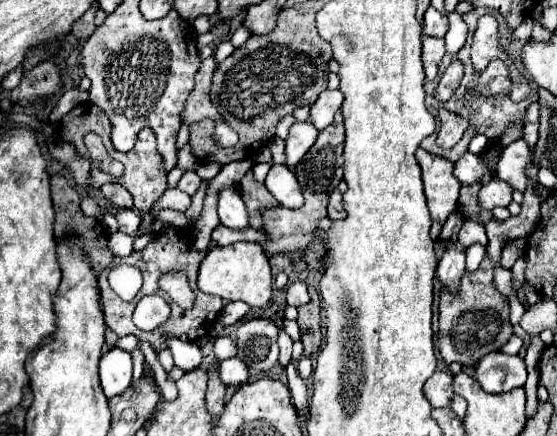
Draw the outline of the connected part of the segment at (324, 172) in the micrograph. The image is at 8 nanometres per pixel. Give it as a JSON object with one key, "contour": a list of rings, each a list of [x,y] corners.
{"contour":[[[338,111],[334,123],[328,125],[324,131],[320,131],[318,141],[310,147],[310,151],[302,157],[302,161],[294,169],[306,203],[298,209],[284,209],[279,205],[274,209],[262,211],[262,231],[268,237],[262,243],[266,257],[272,257],[276,253],[304,251],[316,239],[314,231],[318,229],[318,221],[326,217],[328,197],[338,187],[338,183],[342,181],[342,165],[344,165],[342,149],[344,149],[344,119],[342,119],[342,113]]]}

